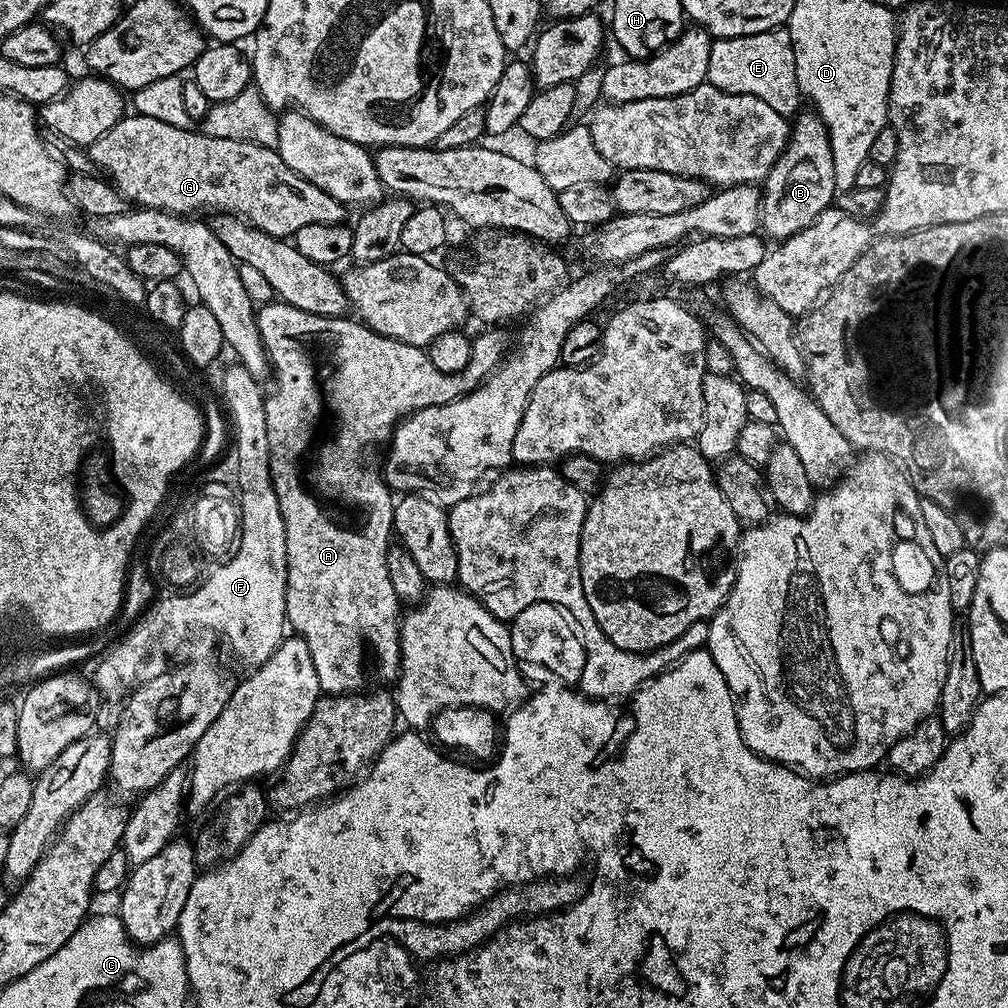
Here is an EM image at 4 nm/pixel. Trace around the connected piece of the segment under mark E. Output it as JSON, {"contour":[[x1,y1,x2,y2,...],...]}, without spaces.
{"contour":[[784,26,771,28,762,34,713,39,707,83,730,94,750,94,754,98,762,98,762,102,774,106,774,110,785,118,795,117,802,108,794,50]]}

